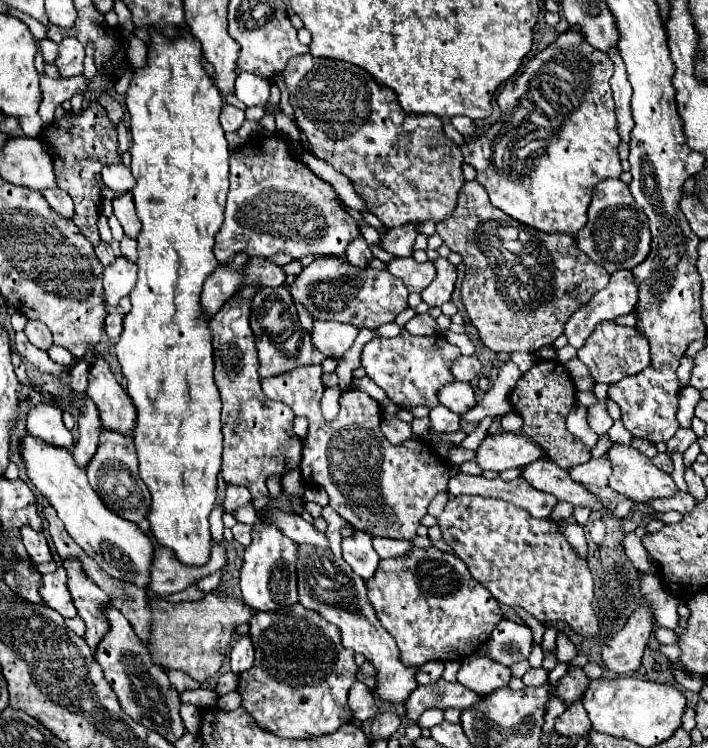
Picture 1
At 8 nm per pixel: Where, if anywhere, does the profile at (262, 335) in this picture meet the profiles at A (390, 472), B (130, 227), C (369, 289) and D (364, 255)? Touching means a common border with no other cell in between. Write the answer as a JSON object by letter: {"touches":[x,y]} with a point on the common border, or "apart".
{"A":{"touches":[282,373]},"B":"apart","C":{"touches":[289,294]},"D":"apart"}

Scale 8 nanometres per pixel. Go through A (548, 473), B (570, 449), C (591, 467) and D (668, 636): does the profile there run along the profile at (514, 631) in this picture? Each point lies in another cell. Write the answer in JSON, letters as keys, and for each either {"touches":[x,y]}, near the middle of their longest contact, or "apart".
{"A":"apart","B":"apart","C":"apart","D":"apart"}

